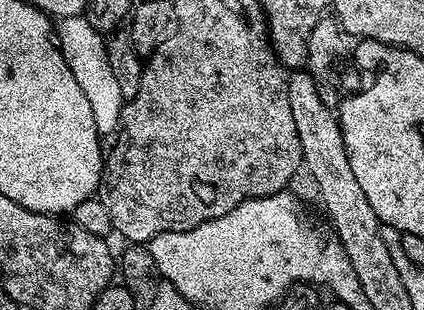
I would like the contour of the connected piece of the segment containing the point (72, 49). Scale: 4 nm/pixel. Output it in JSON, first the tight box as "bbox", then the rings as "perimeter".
{"bbox":[57,16,125,135],"perimeter":[[[86,16],[65,17],[57,25],[57,44],[63,50],[65,63],[69,63],[81,91],[85,91],[85,99],[89,99],[89,107],[93,107],[93,119],[97,123],[97,131],[101,135],[114,134],[119,128],[125,102],[121,95],[121,87],[109,68],[109,55],[104,34],[94,29],[88,23]]]}

